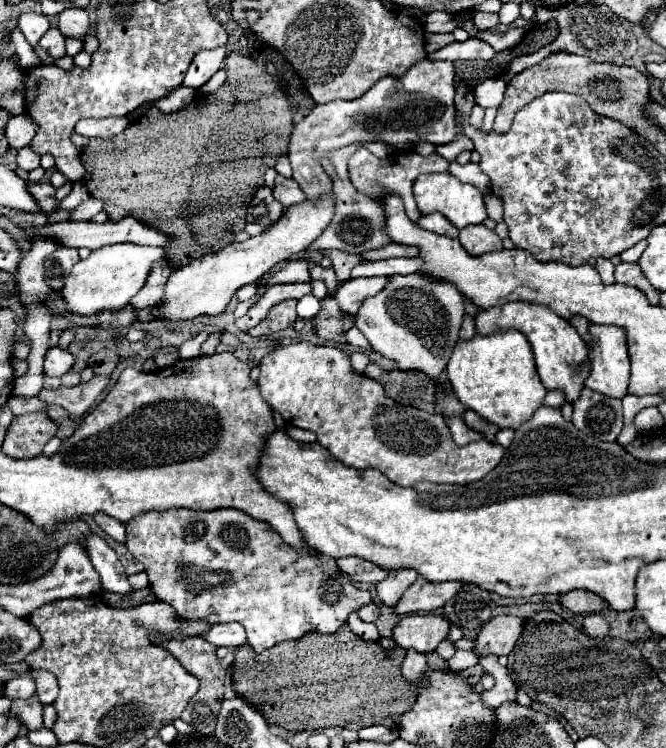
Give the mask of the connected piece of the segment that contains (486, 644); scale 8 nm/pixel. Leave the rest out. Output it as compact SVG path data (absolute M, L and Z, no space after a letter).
M496 616L482 626L474 640L472 652L482 658L486 654L494 656L508 656L522 632L522 618L516 616Z

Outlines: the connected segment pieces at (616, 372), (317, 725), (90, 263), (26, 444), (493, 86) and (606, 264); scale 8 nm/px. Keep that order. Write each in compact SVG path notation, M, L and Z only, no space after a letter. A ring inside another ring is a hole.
M590 324L588 332L592 336L592 344L588 346L588 366L590 374L584 380L584 386L614 398L622 398L628 394L628 378L630 378L630 358L626 346L626 330L618 326L598 326ZM598 342L598 344L594 344Z
M344 624L334 634L306 634L304 638L276 644L262 654L250 650L248 644L240 646L232 662L232 688L238 696L246 698L248 704L252 704L270 726L280 726L290 732L322 732L326 728L350 730L350 724L362 726L364 722L368 726L370 722L376 722L376 712L380 714L380 708L384 710L384 702L388 710L388 702L396 702L400 700L400 696L404 696L404 692L408 690L408 682L402 676L400 664L384 664L402 656L404 648L396 646L396 650L384 652L378 642L362 640L360 636L352 634L350 628Z
M114 244L94 250L86 260L80 260L70 276L64 280L64 288L60 296L68 302L70 312L78 312L90 316L100 310L116 310L130 302L136 296L150 276L150 270L158 264L170 264L164 248L152 246L136 246L136 244Z
M46 412L14 416L6 432L2 452L16 460L40 456L46 442L56 436L56 430L58 430L56 422L50 420Z
M490 78L478 84L473 90L475 104L482 108L499 107L506 90L506 82L502 78Z
M598 258L596 270L604 284L614 284L614 264L608 258Z

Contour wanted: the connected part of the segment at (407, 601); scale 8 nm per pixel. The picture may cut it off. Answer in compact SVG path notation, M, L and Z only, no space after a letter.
M418 576L416 582L404 592L402 602L396 604L396 614L412 614L412 612L430 612L442 608L446 600L450 600L464 584L460 580L452 582L428 582L424 576Z

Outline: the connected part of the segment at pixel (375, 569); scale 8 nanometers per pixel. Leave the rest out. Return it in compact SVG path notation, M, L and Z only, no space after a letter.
M350 556L350 558L338 558L336 560L340 570L350 574L352 580L356 582L368 582L368 584L376 584L380 580L384 580L388 576L388 570L368 562L368 560L362 560L362 558L356 558L356 556Z

